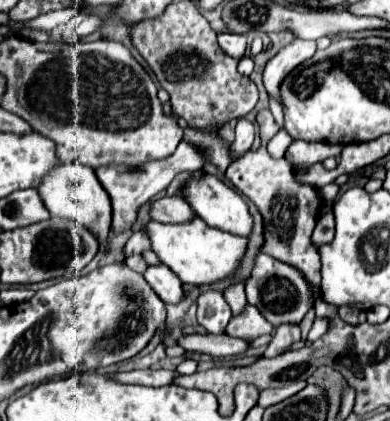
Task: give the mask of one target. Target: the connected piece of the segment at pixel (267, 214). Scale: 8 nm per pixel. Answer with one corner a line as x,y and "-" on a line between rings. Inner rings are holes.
268,108
258,110
256,126
262,140
260,148
250,150
246,156
242,156
242,160
232,162
226,170
226,178
236,186
240,194
244,194
250,202
254,202
262,214
262,220
264,220
262,252
300,270
300,274
306,278
306,282
312,288
312,300
316,300
314,288
320,286
320,256
318,256
318,246
312,242
312,230
322,212
322,196
318,188
296,182
294,178
296,170
288,160
284,158
276,160
268,154
266,144
280,130
280,126
276,124

